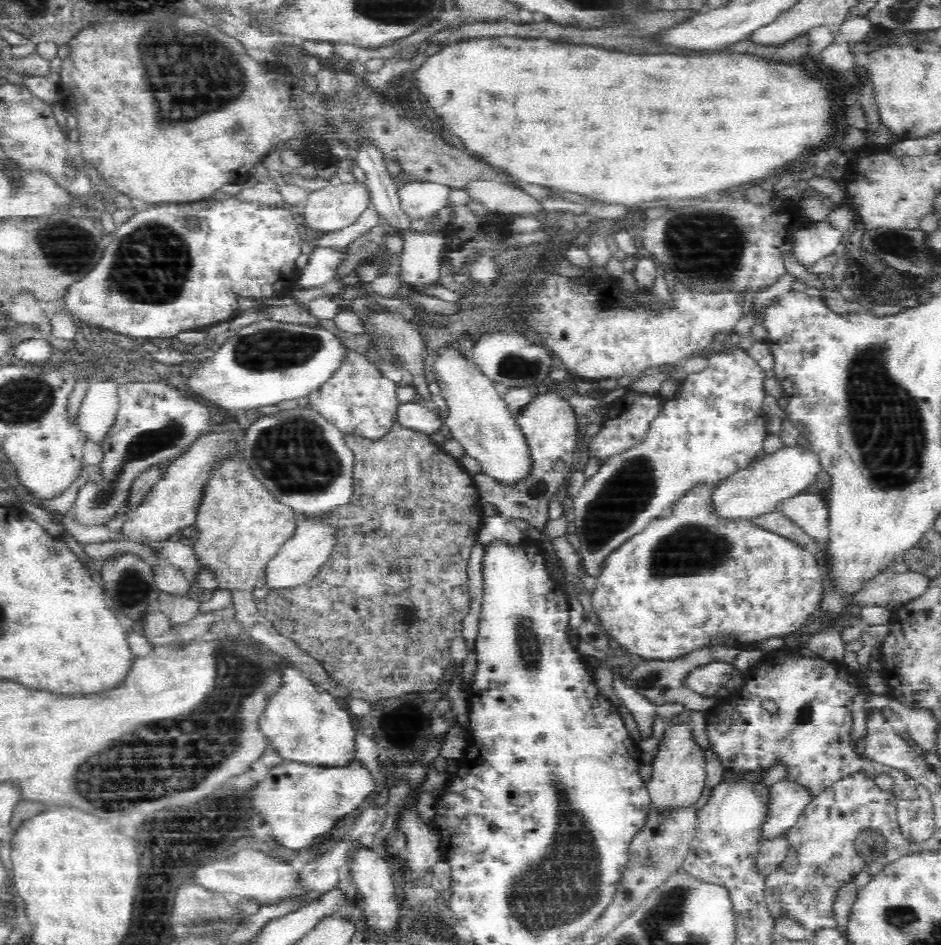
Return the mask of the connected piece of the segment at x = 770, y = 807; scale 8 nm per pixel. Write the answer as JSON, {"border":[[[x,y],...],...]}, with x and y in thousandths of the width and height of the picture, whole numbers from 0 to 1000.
{"border":[[[828,826],[817,833],[814,863],[806,876],[806,891],[833,886],[850,866],[858,851],[861,851],[861,839],[840,826]]]}

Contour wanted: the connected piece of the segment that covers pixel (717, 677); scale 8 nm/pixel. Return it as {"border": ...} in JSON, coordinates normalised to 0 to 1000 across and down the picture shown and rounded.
{"border":[[[767,701],[755,702],[750,706],[735,709],[731,713],[728,724],[735,733],[742,735],[742,739],[761,741],[761,734],[767,729],[767,724],[779,712],[784,713],[780,704]]]}

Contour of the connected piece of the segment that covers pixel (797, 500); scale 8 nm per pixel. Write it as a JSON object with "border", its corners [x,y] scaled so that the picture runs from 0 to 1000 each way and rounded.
{"border":[[[862,519],[832,529],[827,533],[827,540],[854,566],[869,576],[878,576],[881,552],[878,526]]]}

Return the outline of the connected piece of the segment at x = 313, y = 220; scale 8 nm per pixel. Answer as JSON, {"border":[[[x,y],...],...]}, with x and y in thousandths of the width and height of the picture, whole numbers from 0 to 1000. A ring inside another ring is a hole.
{"border":[[[358,192],[334,195],[332,203],[321,217],[323,218],[323,225],[318,231],[318,235],[324,240],[336,243],[340,250],[363,243],[376,237],[383,226],[390,219],[393,219],[392,206],[388,200],[388,195],[369,196]]]}

